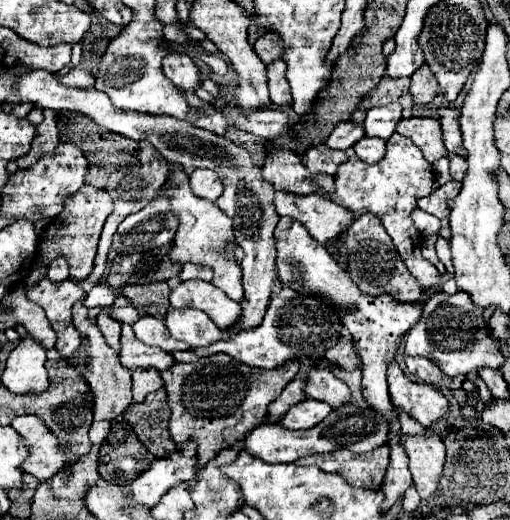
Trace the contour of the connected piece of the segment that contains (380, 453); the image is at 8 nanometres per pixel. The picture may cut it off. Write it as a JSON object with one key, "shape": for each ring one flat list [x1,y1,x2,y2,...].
{"shape":[[387,444,365,452,355,454,351,450,335,450,327,454,311,454,305,458,299,458,295,464,299,466,317,466,323,472,341,474,351,486,378,490,389,464,389,446]]}

